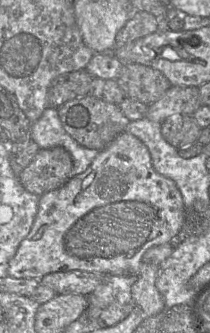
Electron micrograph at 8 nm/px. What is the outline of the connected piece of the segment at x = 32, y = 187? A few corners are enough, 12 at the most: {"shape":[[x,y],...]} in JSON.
{"shape":[[62,147],[39,149],[19,181],[42,196],[72,176]]}

